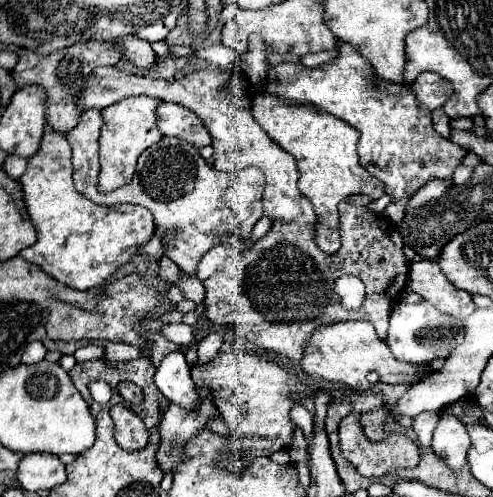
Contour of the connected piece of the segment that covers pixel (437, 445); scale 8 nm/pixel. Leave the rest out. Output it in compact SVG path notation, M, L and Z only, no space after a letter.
M441 415L441 421L433 433L431 449L445 461L445 465L453 471L467 465L469 451L469 433L465 425L453 415Z

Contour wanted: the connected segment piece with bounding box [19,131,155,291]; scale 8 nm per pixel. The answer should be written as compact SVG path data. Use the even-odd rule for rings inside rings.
M55 131L45 133L41 139L39 151L29 159L27 171L19 179L19 183L25 191L25 203L27 203L29 217L33 219L37 233L39 233L37 243L31 245L29 249L23 249L19 255L25 261L41 267L53 279L57 279L73 289L87 291L87 289L101 287L119 267L123 267L125 263L129 263L129 259L139 255L141 247L151 241L151 237L155 233L155 223L153 223L153 215L141 205L111 205L111 207L95 205L91 199L83 197L75 189L71 175L73 175L71 147L69 147L65 135L55 133Z

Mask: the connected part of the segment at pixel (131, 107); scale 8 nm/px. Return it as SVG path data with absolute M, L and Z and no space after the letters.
M137 95L137 97L129 97L121 103L115 103L115 105L109 105L103 109L105 125L101 129L101 139L99 139L101 173L99 173L99 181L97 181L97 187L101 193L109 193L109 191L119 189L121 185L127 185L133 177L137 157L147 147L155 145L163 137L163 133L157 129L157 115L155 115L159 103L161 101L157 97Z

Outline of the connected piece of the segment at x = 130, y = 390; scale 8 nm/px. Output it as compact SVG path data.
M129 381L119 383L119 393L123 395L123 399L127 403L141 403L143 401L142 390L137 385L129 383Z

